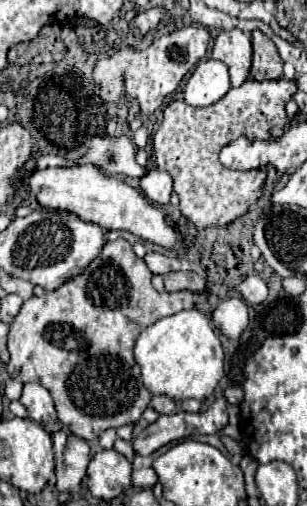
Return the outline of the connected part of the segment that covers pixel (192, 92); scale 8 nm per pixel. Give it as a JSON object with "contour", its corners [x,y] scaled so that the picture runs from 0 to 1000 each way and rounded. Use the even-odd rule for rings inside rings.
{"contour":[[[700,115],[655,119],[603,166],[596,198],[616,209],[668,213],[713,202],[746,182],[746,174],[752,162],[739,130]]]}

